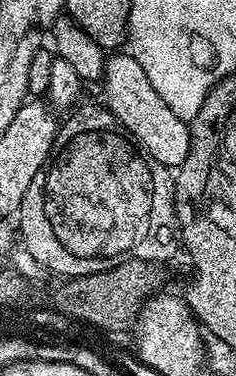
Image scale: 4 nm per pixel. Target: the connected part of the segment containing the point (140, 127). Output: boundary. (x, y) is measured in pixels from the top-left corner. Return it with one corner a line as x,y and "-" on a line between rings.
113,52
106,57
103,83
105,82
104,105
127,128
135,141
147,151
159,164
176,168
187,160
189,151
189,122
175,116
171,108
155,92
151,80
139,68
139,60
135,60
128,52

